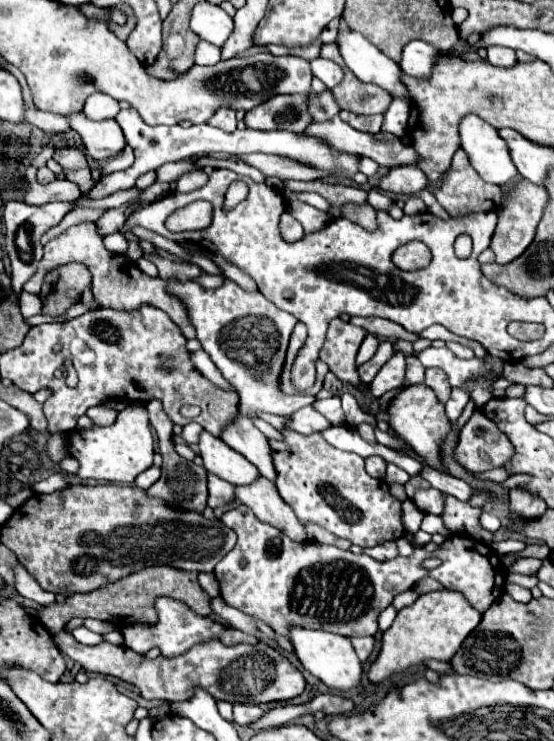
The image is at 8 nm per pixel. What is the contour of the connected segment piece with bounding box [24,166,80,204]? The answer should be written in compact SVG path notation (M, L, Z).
M36 168L26 170L26 182L30 190L24 194L26 204L48 204L48 202L58 202L58 200L68 200L74 202L78 200L78 186L72 184L70 180L54 180L50 184L38 184L36 180Z

